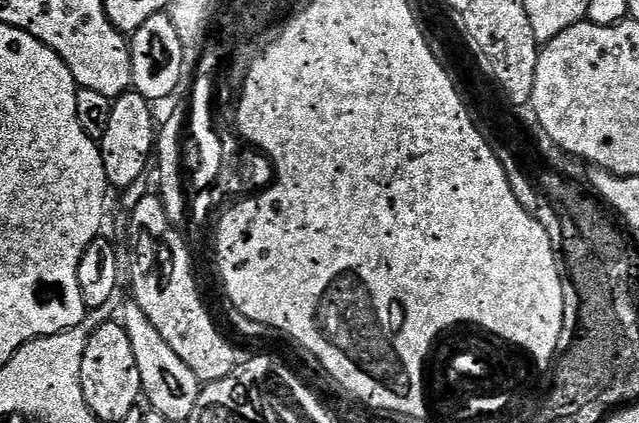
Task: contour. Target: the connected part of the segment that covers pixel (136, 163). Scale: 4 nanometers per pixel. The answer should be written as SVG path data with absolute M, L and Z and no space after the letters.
M133 90L119 96L112 106L112 118L108 122L108 131L100 141L102 149L102 161L106 171L106 182L111 189L130 188L134 180L138 180L146 172L146 167L151 167L152 157L156 152L156 120L154 124L154 112L149 100L145 100L138 92Z

